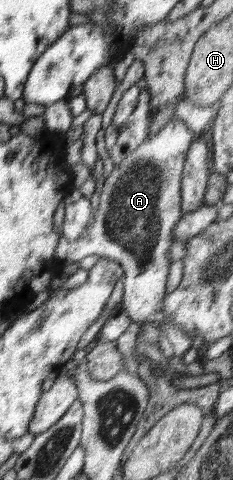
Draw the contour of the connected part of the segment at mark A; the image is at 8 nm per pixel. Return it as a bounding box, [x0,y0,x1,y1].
[55,116,196,360]

